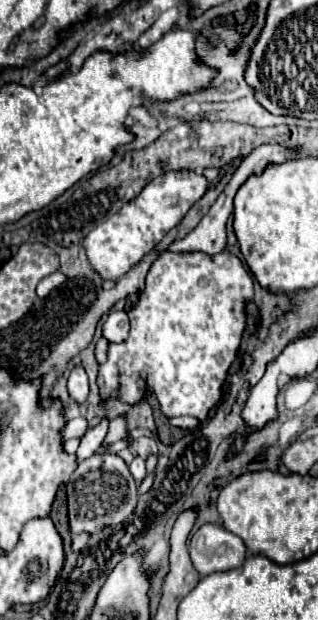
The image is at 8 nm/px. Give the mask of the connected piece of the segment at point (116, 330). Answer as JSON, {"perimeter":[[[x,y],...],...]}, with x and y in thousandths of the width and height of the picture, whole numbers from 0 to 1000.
{"perimeter":[[[343,503],[324,523],[324,542],[343,552],[387,552],[406,539],[406,513],[399,503]]]}

